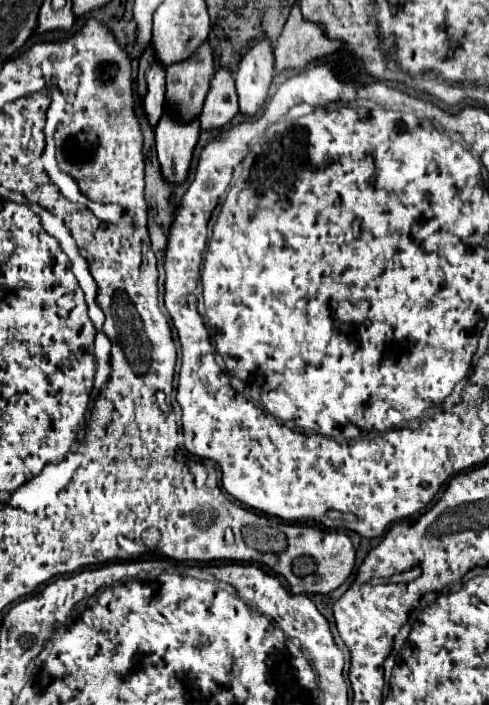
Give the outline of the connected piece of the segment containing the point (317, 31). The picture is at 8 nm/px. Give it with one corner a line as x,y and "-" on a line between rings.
295,4
291,8
291,16
289,16
289,20
287,20
287,24
285,24
285,28
283,28
277,44
275,44
275,50
273,50
273,56
275,56
275,74
279,74
283,70
291,70
291,68
305,68
309,62
333,54
339,48
339,44
341,42
337,42
337,40
325,38
321,34
321,28
319,26
315,26
311,22
305,22
301,18
299,6

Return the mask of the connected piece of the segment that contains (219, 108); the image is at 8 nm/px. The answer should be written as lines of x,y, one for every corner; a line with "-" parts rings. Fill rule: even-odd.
227,68
215,72
209,94
201,112
201,130
221,130
237,114
237,92
233,76

